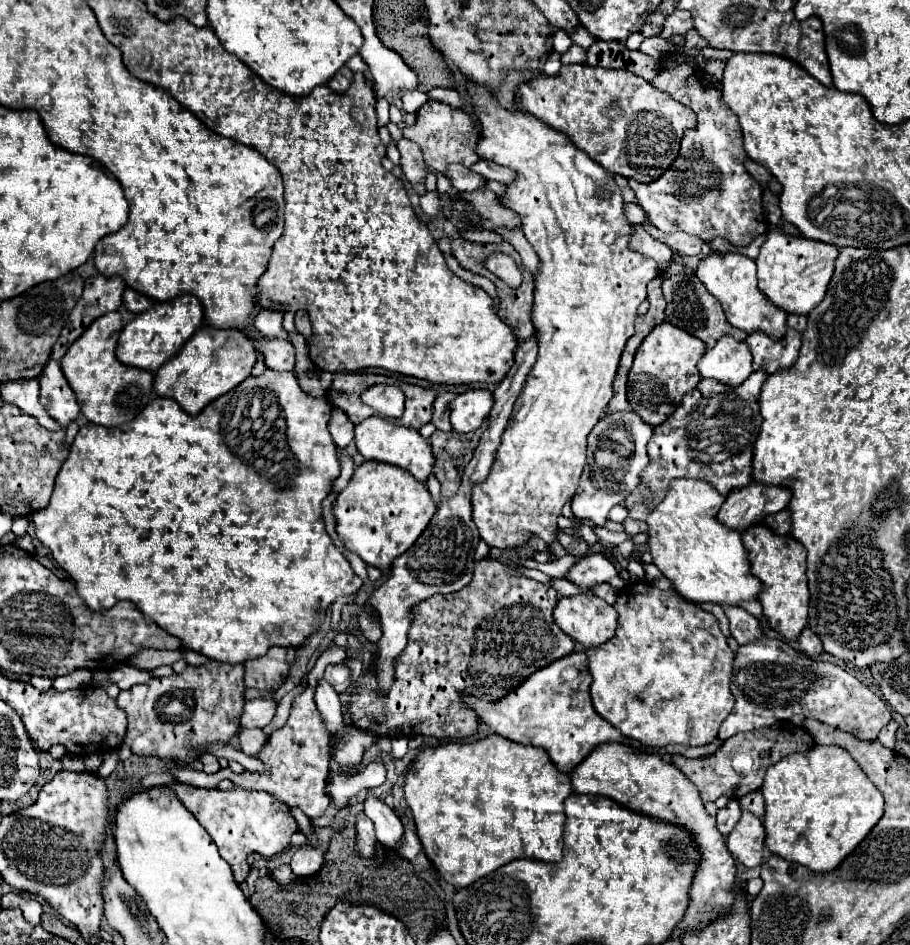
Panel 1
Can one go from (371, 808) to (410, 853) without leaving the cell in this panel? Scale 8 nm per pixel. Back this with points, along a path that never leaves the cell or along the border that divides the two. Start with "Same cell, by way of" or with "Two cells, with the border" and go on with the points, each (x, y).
Two cells, with the border (393, 808), (395, 810), (395, 813), (400, 817), (400, 820), (403, 822), (405, 828), (405, 839), (403, 839), (401, 846), (397, 849)

